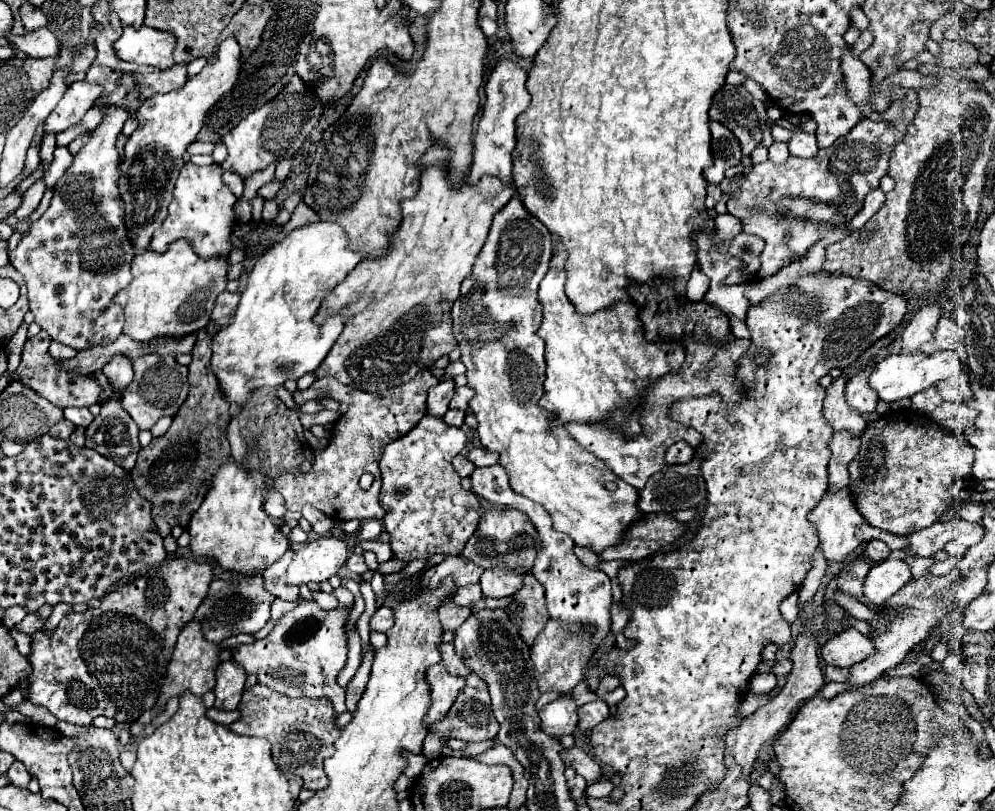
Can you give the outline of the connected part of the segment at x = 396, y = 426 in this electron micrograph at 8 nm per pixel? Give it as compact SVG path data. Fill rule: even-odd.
M423 370L419 376L409 380L407 384L399 384L395 388L389 388L381 394L367 394L361 390L349 390L347 386L335 382L335 380L315 380L313 386L305 392L297 390L293 394L297 404L303 404L305 400L317 400L319 390L327 392L329 398L337 402L349 404L349 410L345 416L341 416L335 426L331 428L329 444L323 452L315 452L313 456L313 470L309 474L295 474L295 476L281 476L275 482L275 490L279 490L285 498L287 510L301 510L303 504L311 504L325 516L333 520L355 520L355 518L383 518L383 508L379 504L379 490L381 490L381 472L379 472L379 460L385 450L385 446L401 436L405 436L415 424L421 420L421 416L427 412L427 390L437 384L437 378ZM371 472L375 476L375 482L369 490L361 490L359 478L361 474Z

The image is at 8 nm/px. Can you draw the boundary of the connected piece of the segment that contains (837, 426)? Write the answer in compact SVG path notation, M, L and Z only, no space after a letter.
M841 374L839 378L833 380L833 384L825 390L825 402L823 402L823 414L829 420L829 424L833 426L833 430L851 430L857 434L861 434L867 426L867 422L861 418L859 412L851 410L851 406L845 400L845 384L847 384L847 376Z

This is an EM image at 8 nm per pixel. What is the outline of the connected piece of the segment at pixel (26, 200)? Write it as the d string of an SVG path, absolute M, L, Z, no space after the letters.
M39 178L39 180L37 180L37 182L23 194L23 204L21 204L21 206L17 208L17 212L15 212L17 220L25 220L25 218L29 218L29 214L39 206L39 202L41 202L45 190L47 190L45 180Z

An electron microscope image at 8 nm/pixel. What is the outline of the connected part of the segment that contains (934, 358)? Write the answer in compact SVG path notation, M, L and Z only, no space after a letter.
M943 350L943 352L935 352L935 354L917 352L913 356L911 354L893 354L877 364L877 368L871 374L869 384L871 384L871 388L875 388L879 392L881 400L895 402L901 398L911 398L913 394L927 390L929 386L935 386L937 382L947 380L963 370L965 370L965 364L959 358L959 354L953 350Z

